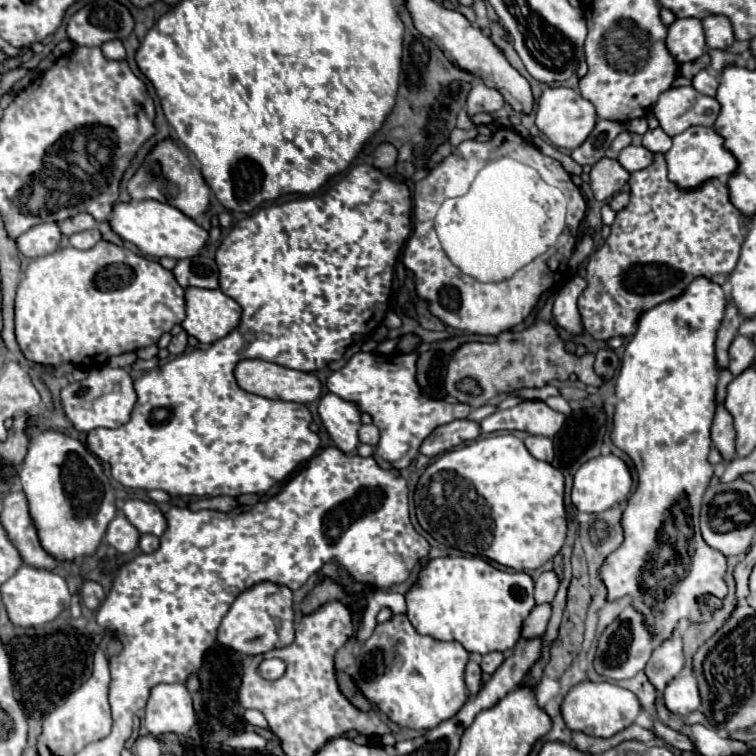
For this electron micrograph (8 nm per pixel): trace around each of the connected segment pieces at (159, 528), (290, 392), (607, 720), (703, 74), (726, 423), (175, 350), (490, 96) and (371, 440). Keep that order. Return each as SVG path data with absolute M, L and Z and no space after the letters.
M127 500L123 506L123 514L141 534L161 536L167 528L167 520L153 502L145 500Z
M241 360L235 368L235 378L239 382L239 386L245 392L263 396L263 398L273 398L273 400L289 400L289 402L299 402L299 404L309 404L313 400L319 398L321 394L321 382L315 374L307 374L307 372L299 372L299 370L291 370L267 360Z
M581 682L575 688L569 690L561 704L561 712L565 718L565 724L573 732L585 732L589 736L609 738L623 728L631 726L639 712L643 712L643 706L639 704L639 698L617 684L609 682Z
M701 70L693 78L693 88L699 90L701 94L705 94L705 96L715 96L717 86L719 86L719 80L713 74L709 74L709 70Z
M717 406L713 428L711 428L711 440L713 446L719 450L725 462L731 462L735 454L735 428L733 428L733 418L725 410L725 406Z
M181 332L181 334L173 336L173 338L171 338L171 344L167 346L167 350L169 350L169 354L171 354L171 356L183 354L183 352L185 352L185 348L187 348L187 332Z
M477 82L473 88L471 88L471 98L467 98L467 110L469 114L479 114L479 112L497 112L505 100L503 96L495 90L495 88L489 88L485 86L483 82Z
M363 424L359 428L359 442L369 444L369 446L377 446L379 442L379 430L375 424Z

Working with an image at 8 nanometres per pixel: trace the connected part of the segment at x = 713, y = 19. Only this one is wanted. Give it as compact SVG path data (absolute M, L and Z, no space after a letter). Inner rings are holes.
M717 14L717 16L707 16L703 20L703 30L705 30L705 38L707 38L707 46L709 48L729 48L735 40L733 36L733 26L729 22L729 18Z

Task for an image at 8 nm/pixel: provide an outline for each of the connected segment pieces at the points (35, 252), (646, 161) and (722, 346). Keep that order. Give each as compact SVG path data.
M43 222L41 226L33 226L25 234L21 234L17 238L17 246L23 256L37 258L55 252L59 240L61 240L59 226L55 222Z
M627 146L627 148L621 150L617 160L627 172L637 172L637 170L651 166L653 160L655 160L655 154L649 152L647 148L643 148L643 146Z
M727 304L725 318L721 322L721 328L719 328L719 334L717 334L717 342L715 342L715 348L717 348L717 366L719 368L727 368L729 366L727 350L729 350L733 338L737 336L737 328L739 328L741 322L743 320L741 320L737 308L733 304Z

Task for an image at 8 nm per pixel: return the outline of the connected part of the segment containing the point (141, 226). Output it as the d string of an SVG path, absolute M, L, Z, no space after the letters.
M131 200L131 202L119 202L113 206L113 218L111 218L111 228L127 242L135 244L141 252L155 256L155 258L173 258L173 260L183 260L183 258L193 258L197 256L207 238L209 232L201 228L193 218L185 216L181 210L177 210L171 204L161 204L157 200Z

